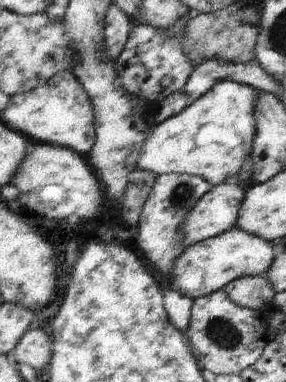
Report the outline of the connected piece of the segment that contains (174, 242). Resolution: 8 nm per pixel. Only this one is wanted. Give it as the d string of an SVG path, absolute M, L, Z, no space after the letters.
M167 173L159 175L151 188L142 207L138 221L137 235L132 245L140 247L145 257L151 262L155 270L159 270L163 276L169 276L174 269L175 261L186 248L183 245L183 231L181 225L189 211L195 207L202 195L211 189L211 183L203 177L187 173Z

